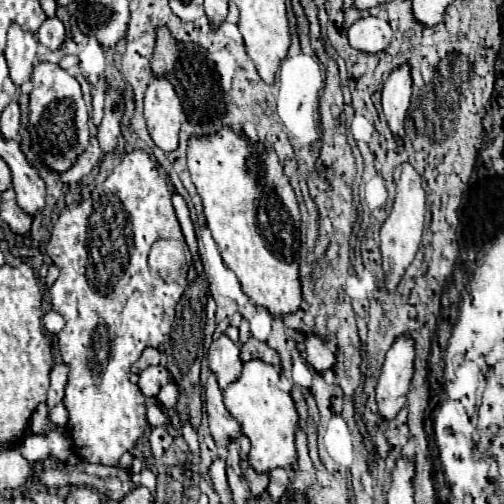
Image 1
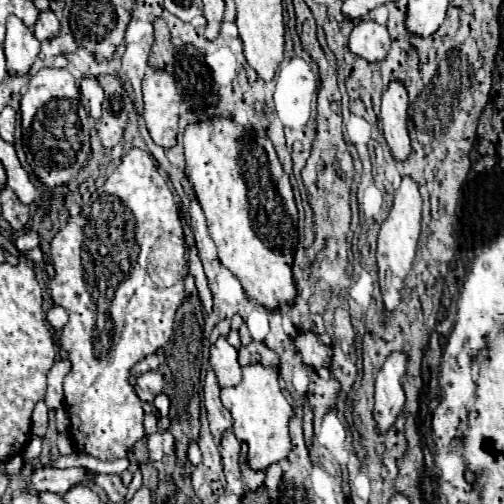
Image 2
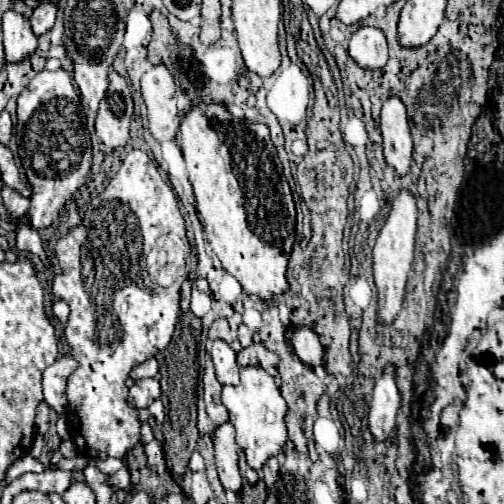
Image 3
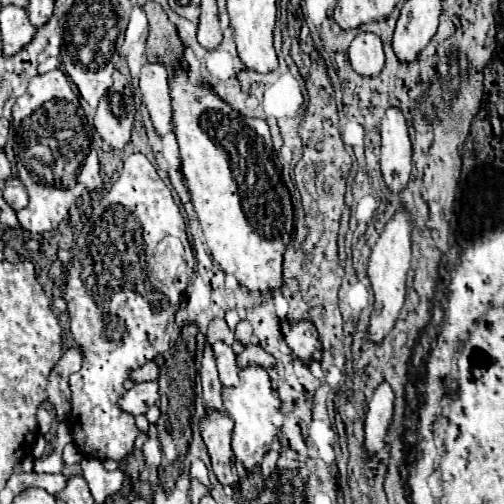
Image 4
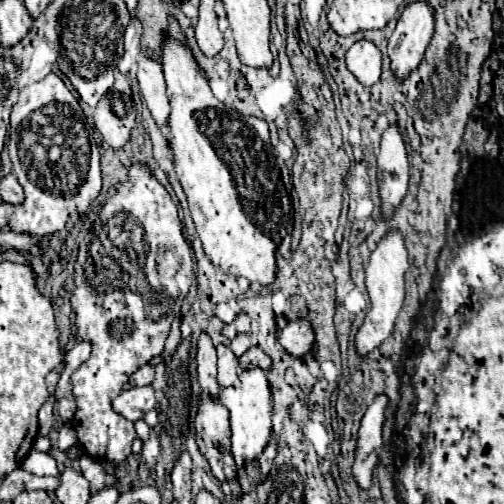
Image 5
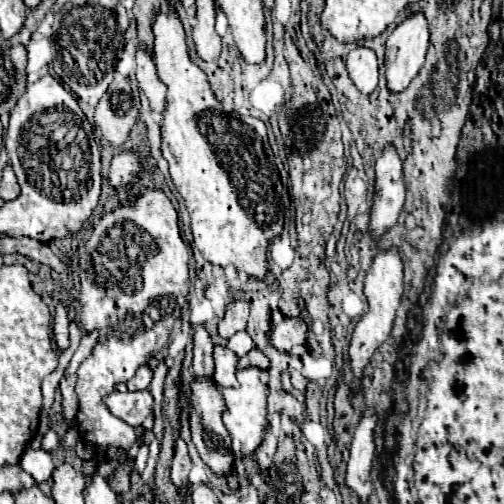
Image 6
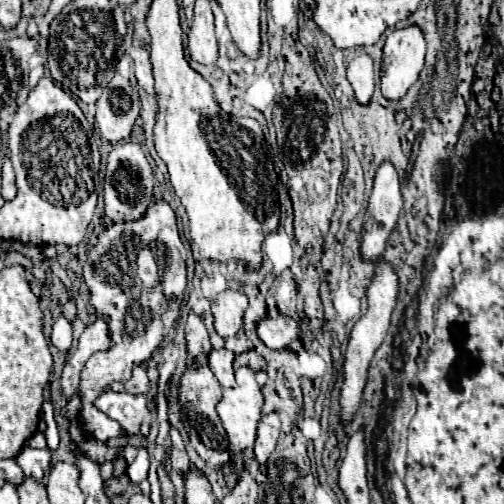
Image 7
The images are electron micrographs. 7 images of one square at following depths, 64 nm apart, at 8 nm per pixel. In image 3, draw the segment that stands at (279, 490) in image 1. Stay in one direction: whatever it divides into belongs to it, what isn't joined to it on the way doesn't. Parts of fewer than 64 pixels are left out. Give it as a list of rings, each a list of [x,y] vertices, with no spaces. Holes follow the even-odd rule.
[[[270,458],[270,460],[264,464],[264,468],[262,468],[262,478],[264,478],[264,482],[266,482],[268,488],[274,486],[274,482],[276,482],[276,478],[278,478],[278,470],[280,470],[280,464],[278,464],[276,458]]]

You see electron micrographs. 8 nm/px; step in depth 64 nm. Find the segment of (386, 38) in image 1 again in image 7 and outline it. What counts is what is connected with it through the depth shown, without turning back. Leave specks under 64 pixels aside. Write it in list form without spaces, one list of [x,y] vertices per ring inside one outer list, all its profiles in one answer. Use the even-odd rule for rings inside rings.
[[[356,54],[348,62],[348,80],[360,104],[368,104],[374,92],[374,62],[368,54]]]

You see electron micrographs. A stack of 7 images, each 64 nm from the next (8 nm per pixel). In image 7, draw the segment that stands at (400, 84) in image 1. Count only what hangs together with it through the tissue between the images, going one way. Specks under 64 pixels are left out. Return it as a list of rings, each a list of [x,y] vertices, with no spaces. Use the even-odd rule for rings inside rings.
[[[382,162],[376,170],[374,190],[370,194],[368,210],[364,216],[362,232],[362,256],[366,260],[378,260],[386,248],[388,236],[396,226],[402,210],[402,192],[398,172],[392,162]]]

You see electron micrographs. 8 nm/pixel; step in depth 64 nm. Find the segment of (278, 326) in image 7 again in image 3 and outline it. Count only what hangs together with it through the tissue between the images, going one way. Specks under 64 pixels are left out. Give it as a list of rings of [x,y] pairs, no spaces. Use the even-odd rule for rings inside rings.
[[[294,328],[290,334],[290,344],[294,346],[296,356],[308,364],[316,366],[324,362],[324,346],[318,338],[318,334],[310,328]]]

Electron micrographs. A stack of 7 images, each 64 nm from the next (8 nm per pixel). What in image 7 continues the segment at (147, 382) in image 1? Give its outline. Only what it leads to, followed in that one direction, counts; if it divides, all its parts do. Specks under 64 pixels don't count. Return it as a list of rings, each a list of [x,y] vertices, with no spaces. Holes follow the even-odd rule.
[[[106,392],[96,400],[96,406],[112,420],[120,422],[128,434],[136,434],[148,408],[148,396],[146,394],[134,396],[128,392]]]

